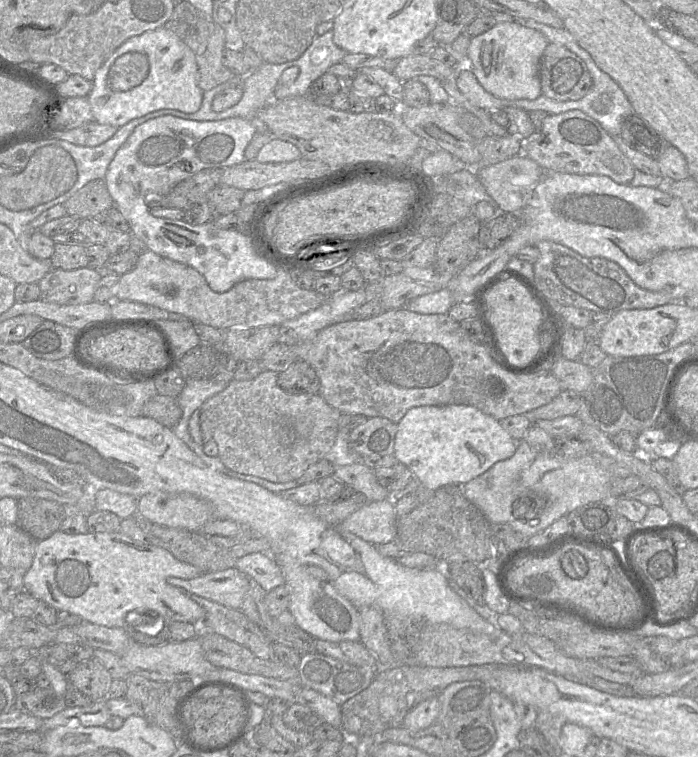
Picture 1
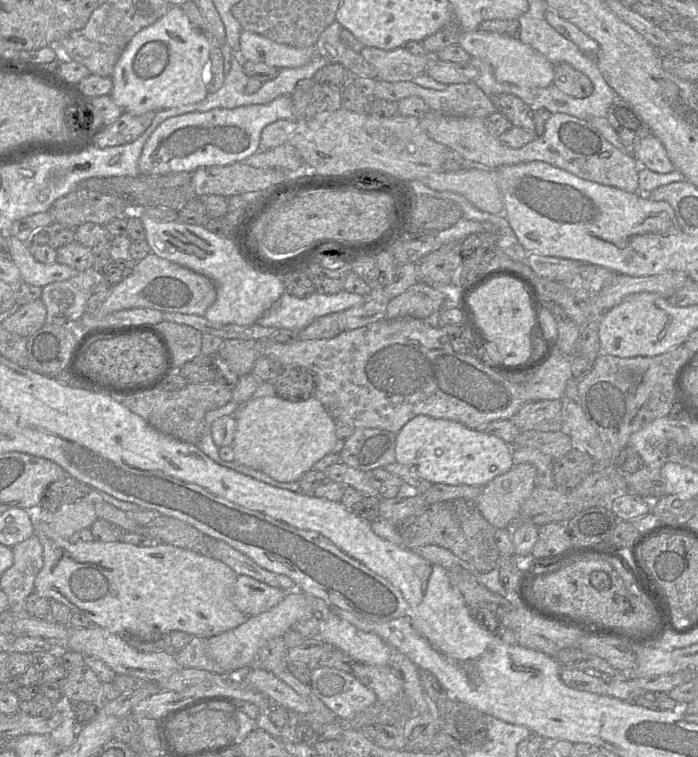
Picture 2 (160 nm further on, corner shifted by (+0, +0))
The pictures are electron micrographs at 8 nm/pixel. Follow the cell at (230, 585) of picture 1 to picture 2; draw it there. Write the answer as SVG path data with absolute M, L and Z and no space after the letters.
M238 575L233 602L247 617L259 615L283 600L286 591L252 577Z

